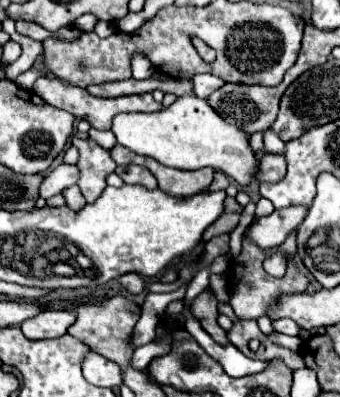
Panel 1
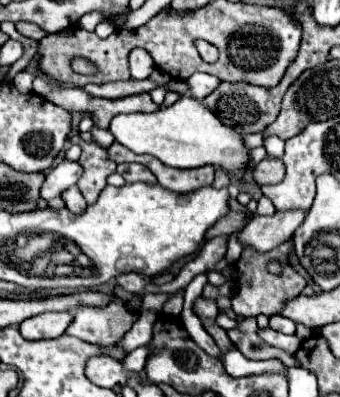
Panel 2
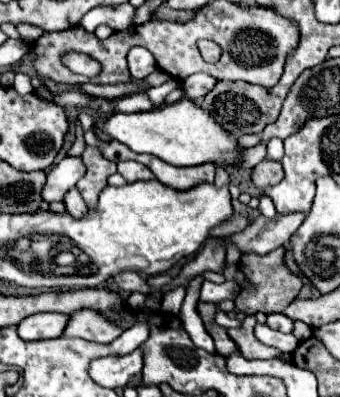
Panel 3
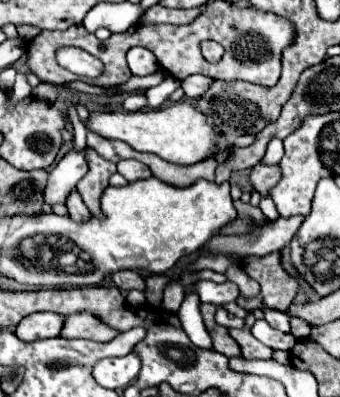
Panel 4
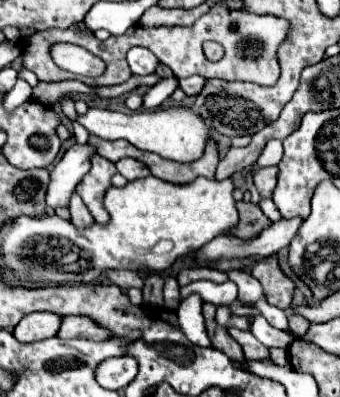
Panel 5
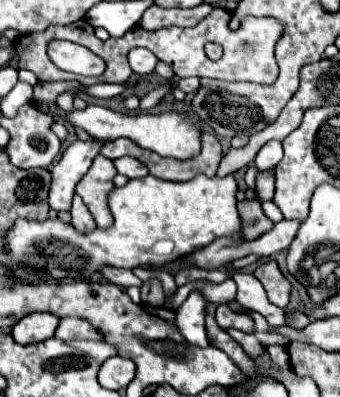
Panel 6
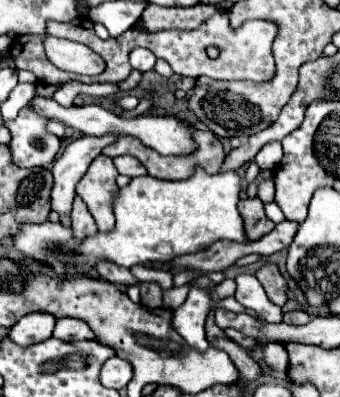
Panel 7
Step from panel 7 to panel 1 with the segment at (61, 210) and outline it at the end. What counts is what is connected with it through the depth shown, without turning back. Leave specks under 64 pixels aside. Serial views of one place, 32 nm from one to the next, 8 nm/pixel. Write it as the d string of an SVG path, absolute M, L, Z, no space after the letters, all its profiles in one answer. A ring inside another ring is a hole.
M60 164L58 168L54 168L42 182L40 186L40 196L44 200L64 192L66 188L70 188L72 184L76 184L80 178L80 168L76 164Z

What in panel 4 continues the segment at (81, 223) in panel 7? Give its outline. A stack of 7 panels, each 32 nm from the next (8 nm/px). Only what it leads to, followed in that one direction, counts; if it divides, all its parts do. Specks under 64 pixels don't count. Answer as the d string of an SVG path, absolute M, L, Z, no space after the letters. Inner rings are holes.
M74 190L70 196L68 196L68 212L70 212L70 218L74 220L74 222L88 222L90 220L90 210L82 204L82 198L80 198L80 194Z

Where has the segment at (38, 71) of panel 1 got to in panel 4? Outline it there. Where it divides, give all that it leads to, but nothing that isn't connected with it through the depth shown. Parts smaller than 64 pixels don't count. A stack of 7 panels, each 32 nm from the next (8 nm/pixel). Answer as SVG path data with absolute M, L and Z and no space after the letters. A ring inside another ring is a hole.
M18 74L16 76L16 84L12 88L12 94L10 94L10 100L8 102L10 104L18 104L18 102L26 100L30 94L32 94L32 86L28 84L28 80L22 74Z

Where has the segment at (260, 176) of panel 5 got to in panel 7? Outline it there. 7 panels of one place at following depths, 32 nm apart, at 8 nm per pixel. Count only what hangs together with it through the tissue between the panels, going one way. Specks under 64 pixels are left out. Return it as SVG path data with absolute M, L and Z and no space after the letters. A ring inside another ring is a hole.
M266 180L266 182L260 184L260 188L258 188L258 198L260 198L262 202L272 202L272 200L274 200L274 182L272 182L272 180Z

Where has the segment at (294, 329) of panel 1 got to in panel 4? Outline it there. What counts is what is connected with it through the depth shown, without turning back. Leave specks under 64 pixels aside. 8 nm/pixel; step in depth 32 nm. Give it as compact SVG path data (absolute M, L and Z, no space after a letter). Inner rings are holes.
M264 308L262 310L266 322L276 328L276 330L282 330L282 332L290 332L290 322L288 322L288 314L286 312L280 312L276 308Z

